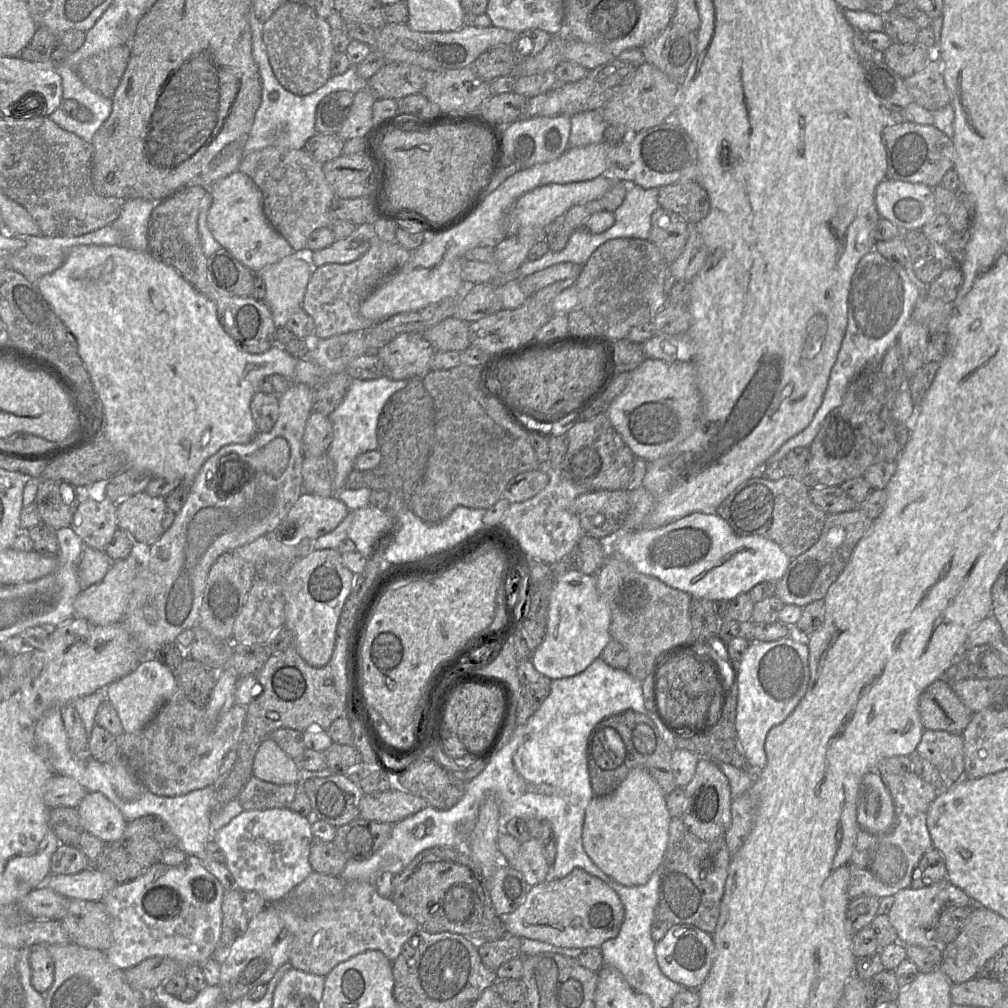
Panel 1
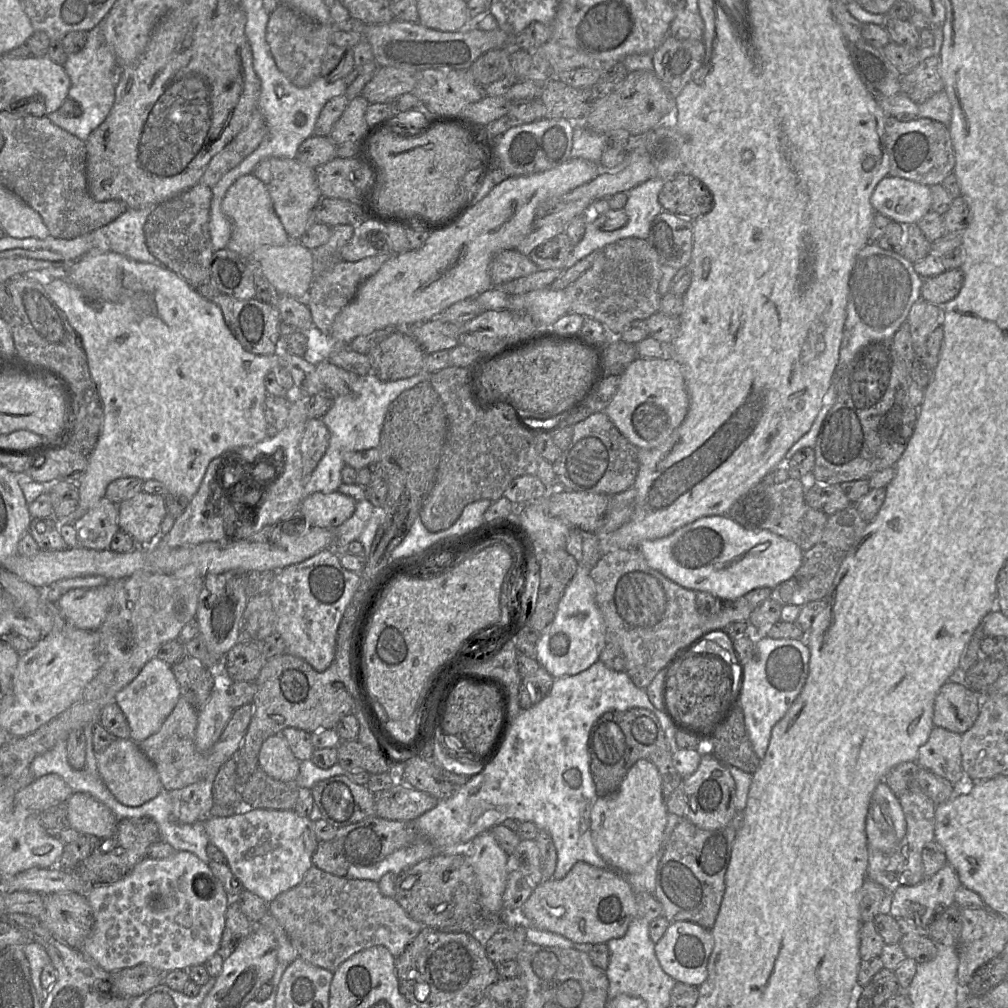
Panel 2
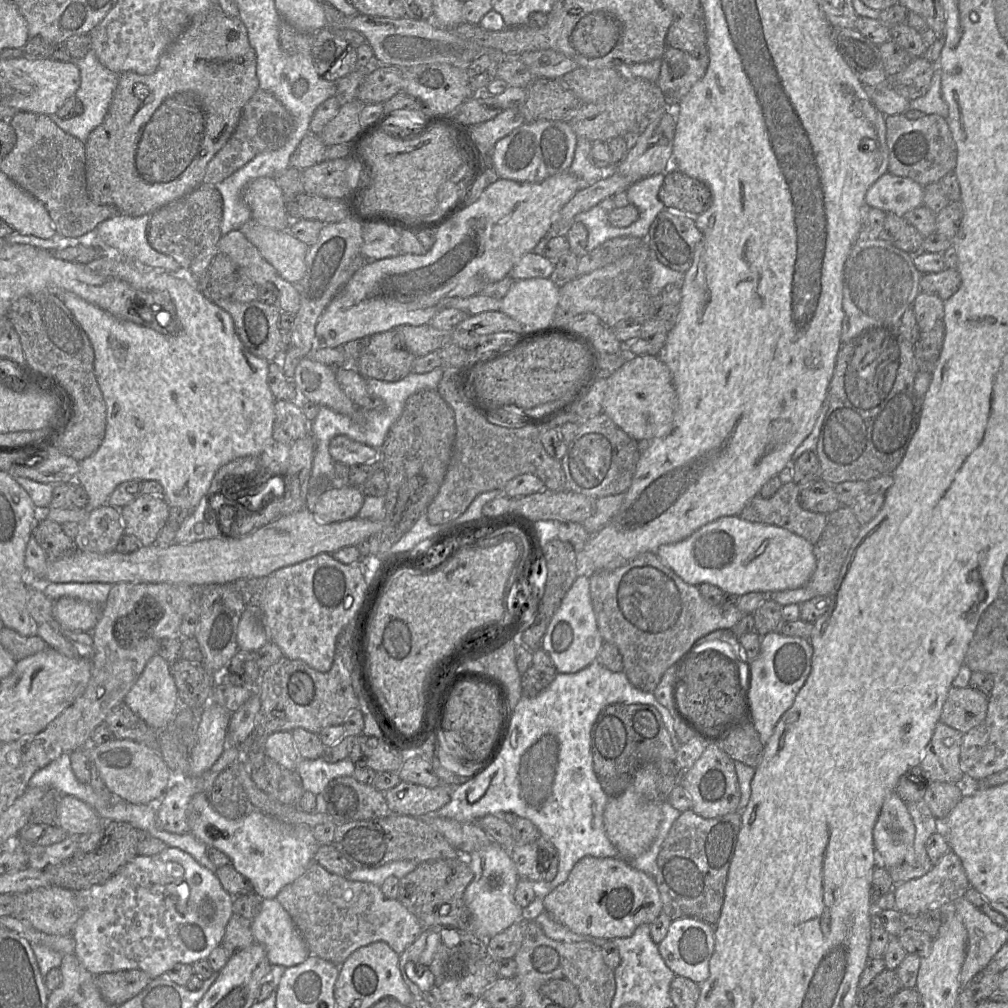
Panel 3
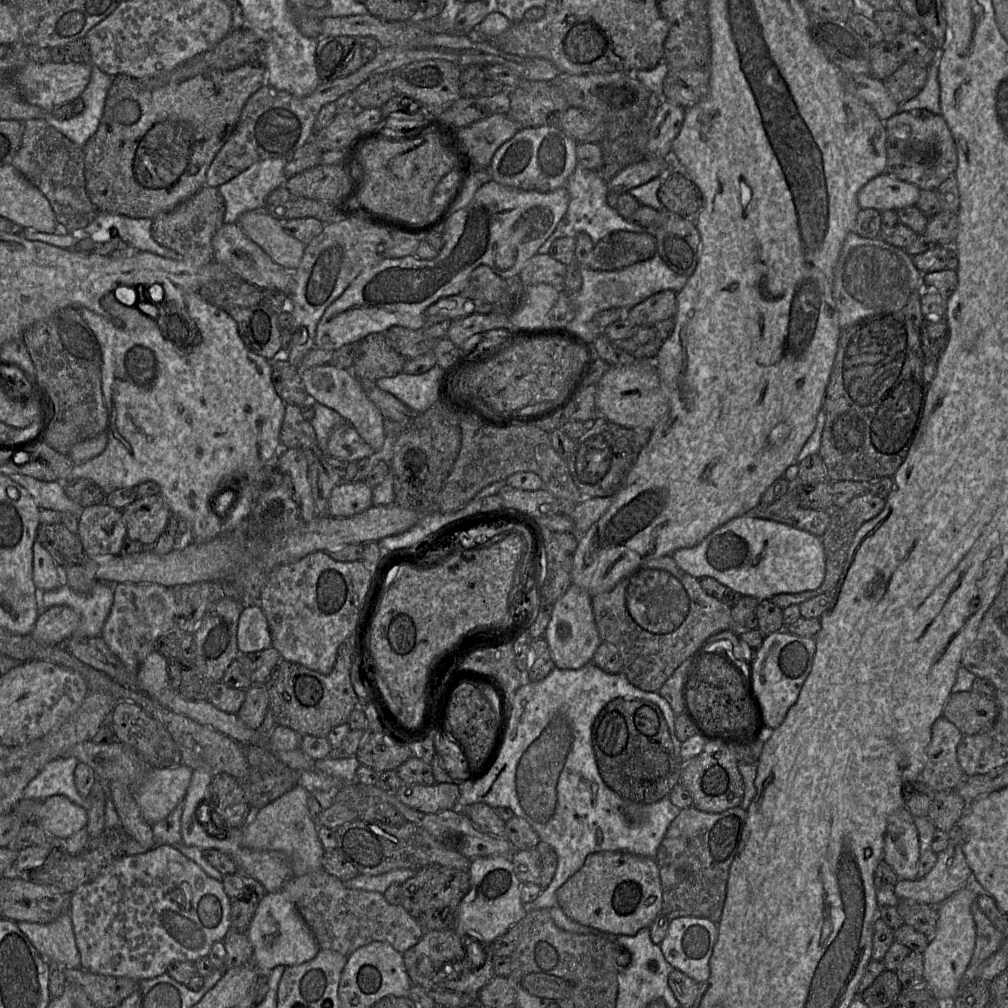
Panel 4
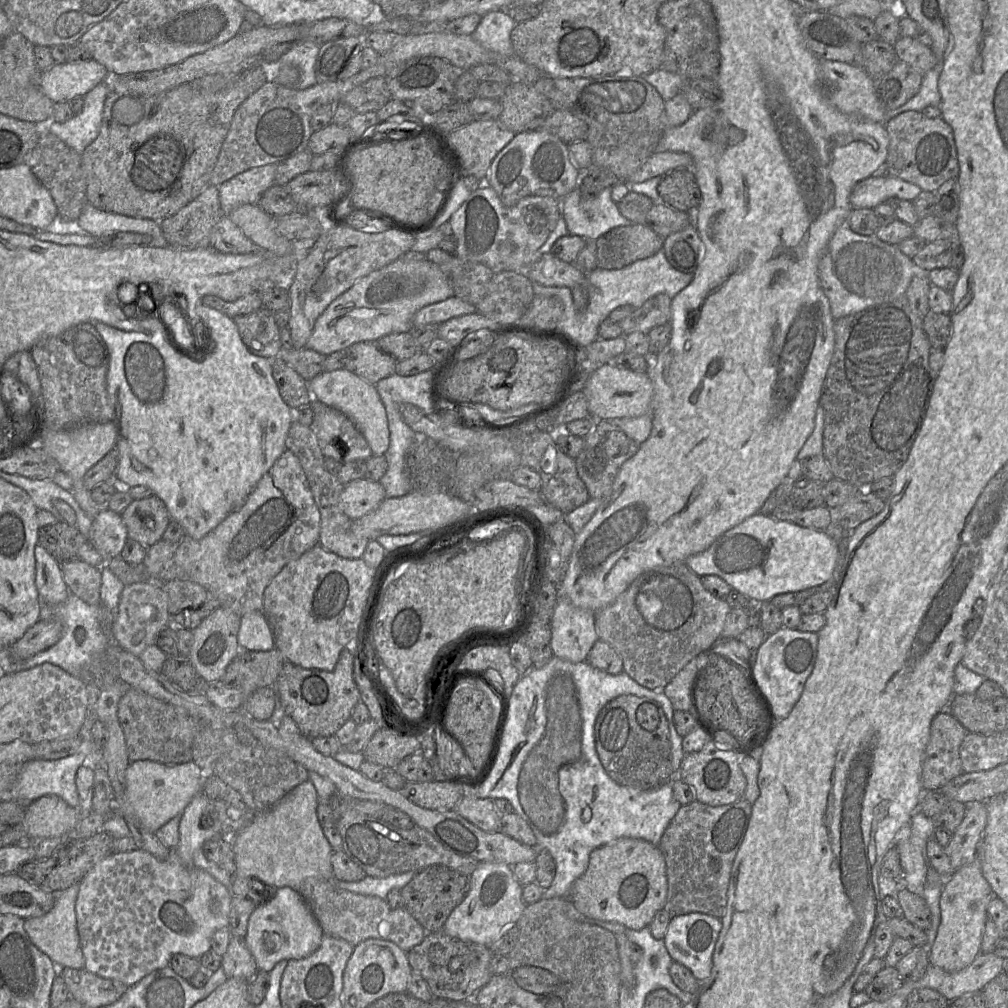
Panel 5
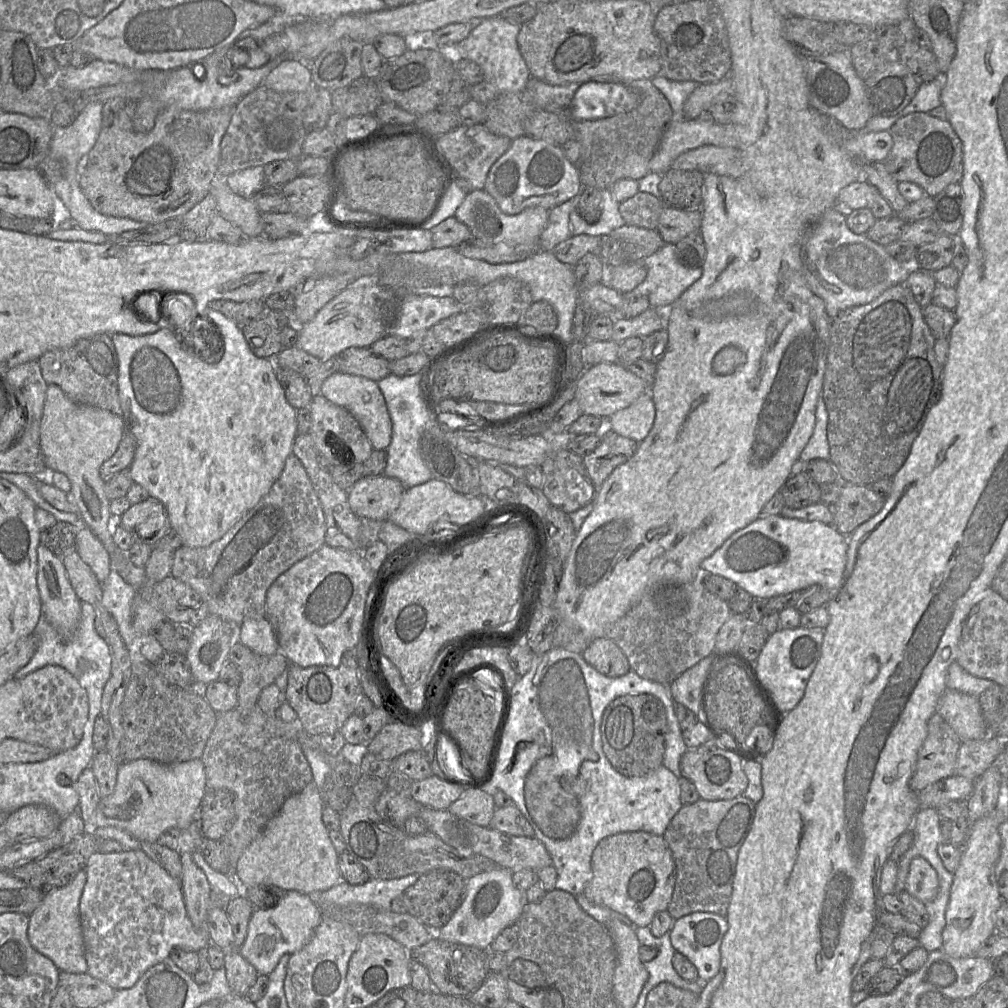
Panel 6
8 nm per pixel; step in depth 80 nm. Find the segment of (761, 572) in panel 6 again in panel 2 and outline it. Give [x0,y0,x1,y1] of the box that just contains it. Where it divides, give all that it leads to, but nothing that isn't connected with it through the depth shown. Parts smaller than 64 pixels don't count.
[639,515,803,601]

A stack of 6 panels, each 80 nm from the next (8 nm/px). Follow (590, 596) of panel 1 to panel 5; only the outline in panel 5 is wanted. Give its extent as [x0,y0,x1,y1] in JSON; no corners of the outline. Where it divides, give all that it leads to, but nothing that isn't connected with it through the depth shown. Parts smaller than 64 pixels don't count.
[550,596,598,663]

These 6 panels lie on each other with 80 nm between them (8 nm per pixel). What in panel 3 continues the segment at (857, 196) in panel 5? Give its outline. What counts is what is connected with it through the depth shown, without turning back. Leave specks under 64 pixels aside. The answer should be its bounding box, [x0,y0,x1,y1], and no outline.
[865,174,924,217]

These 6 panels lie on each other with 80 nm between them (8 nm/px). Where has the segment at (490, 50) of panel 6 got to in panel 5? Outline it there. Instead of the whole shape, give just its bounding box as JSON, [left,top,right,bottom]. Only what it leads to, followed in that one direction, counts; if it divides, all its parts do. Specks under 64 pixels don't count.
[472,9,516,57]

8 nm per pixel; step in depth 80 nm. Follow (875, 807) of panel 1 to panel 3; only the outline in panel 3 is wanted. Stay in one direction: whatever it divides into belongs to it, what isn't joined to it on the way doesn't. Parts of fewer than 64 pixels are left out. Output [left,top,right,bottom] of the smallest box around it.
[873,792,915,867]

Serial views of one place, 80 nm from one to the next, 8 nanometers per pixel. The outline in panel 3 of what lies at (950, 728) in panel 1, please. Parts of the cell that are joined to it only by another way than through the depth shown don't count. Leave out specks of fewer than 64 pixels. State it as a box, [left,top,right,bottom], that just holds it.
[940,686,988,733]

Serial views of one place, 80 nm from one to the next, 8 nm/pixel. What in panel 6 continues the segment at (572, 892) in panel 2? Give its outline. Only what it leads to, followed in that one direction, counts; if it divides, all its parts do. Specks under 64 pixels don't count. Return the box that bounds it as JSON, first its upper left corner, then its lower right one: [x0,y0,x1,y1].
[583,831,675,926]

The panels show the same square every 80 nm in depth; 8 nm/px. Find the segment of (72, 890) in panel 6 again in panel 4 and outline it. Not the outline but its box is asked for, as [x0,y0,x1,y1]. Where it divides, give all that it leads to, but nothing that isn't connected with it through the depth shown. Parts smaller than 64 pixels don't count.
[17,911,80,968]

